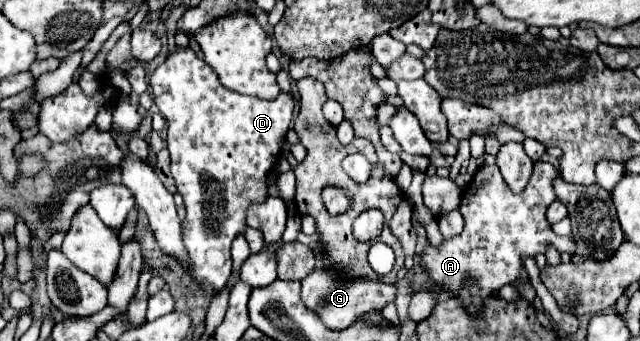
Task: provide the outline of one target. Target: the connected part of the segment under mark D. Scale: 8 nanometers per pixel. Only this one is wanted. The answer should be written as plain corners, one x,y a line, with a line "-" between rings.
177,48
173,58
165,60
159,68
151,72
151,94
165,116
167,122
167,148
171,152
171,174
175,178
175,186
185,200
187,216
181,224
183,228
183,244
187,248
189,266
183,270
185,280
191,284
209,284
215,290
221,290
231,274
231,242
243,232
245,226
245,210
249,202
257,198
265,198
265,174
273,170
281,148
279,140
289,130
293,116
293,96
289,92
279,92
275,100
261,100
255,96
245,96
221,86
213,68
195,56
191,48

